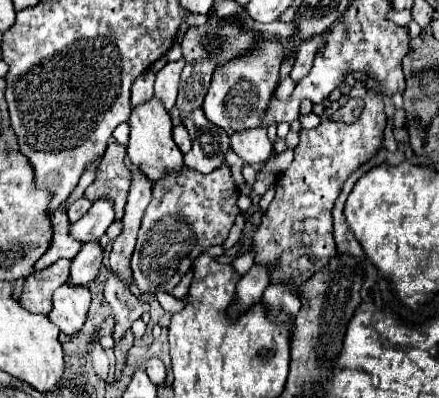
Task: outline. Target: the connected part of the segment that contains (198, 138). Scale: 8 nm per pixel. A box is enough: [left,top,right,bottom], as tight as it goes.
[181,109,229,173]

